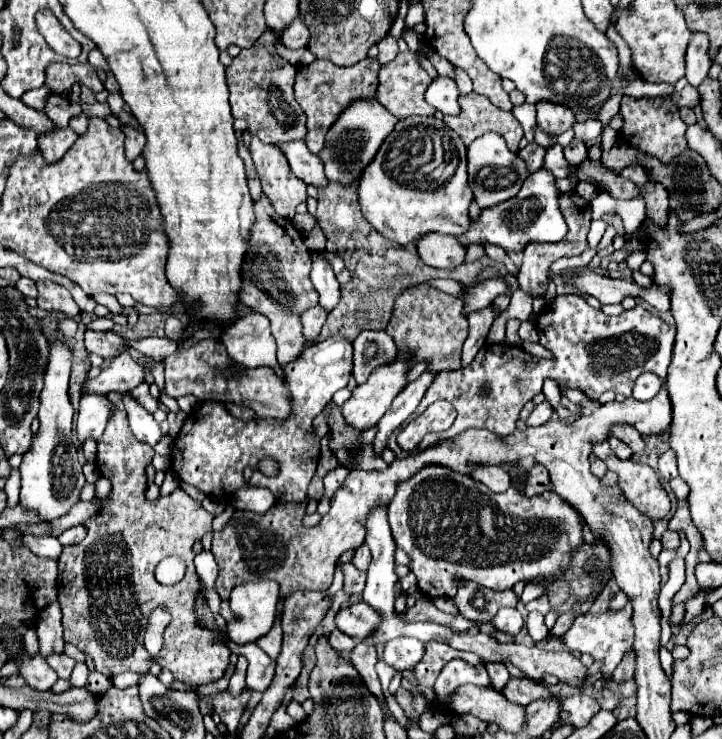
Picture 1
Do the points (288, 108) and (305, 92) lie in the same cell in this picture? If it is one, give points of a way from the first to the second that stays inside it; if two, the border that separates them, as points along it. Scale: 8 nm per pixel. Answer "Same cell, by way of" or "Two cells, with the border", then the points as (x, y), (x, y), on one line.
Two cells, with the border (297, 67), (294, 85), (294, 95), (295, 100), (301, 105), (301, 108), (304, 110), (305, 116), (307, 117), (308, 132), (305, 140)

